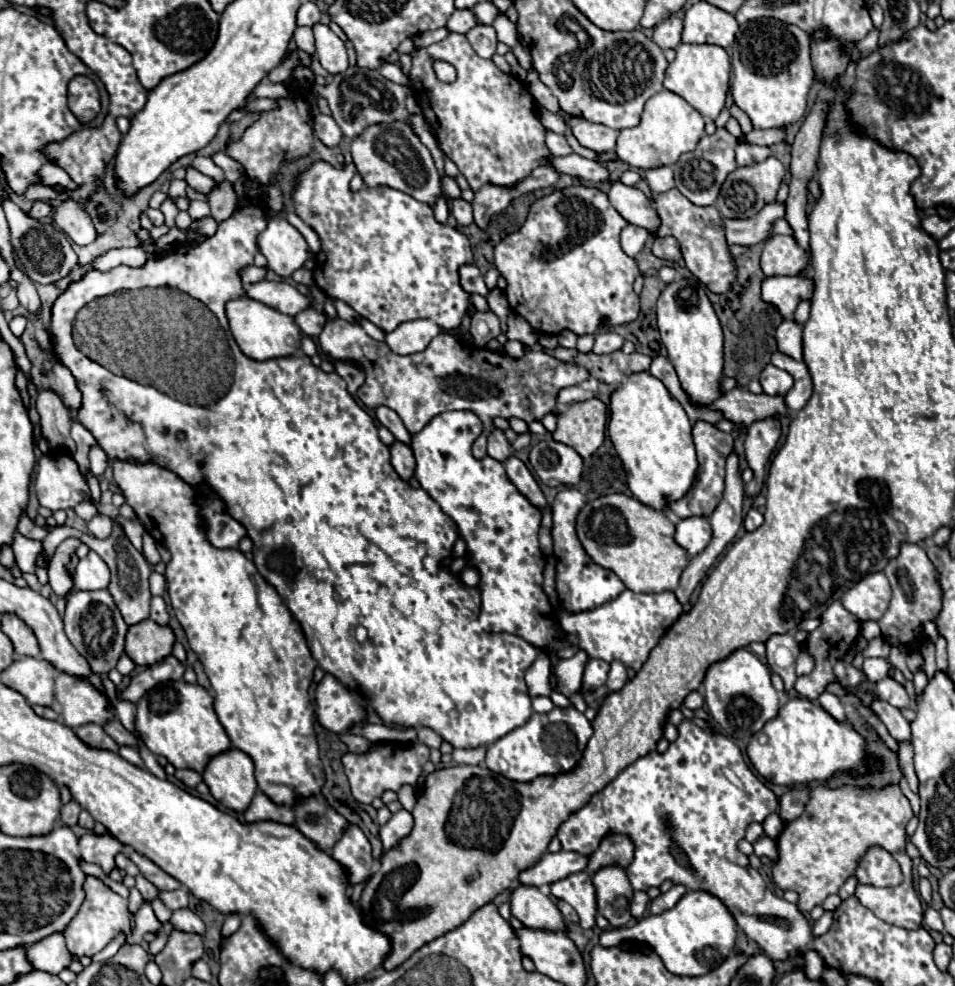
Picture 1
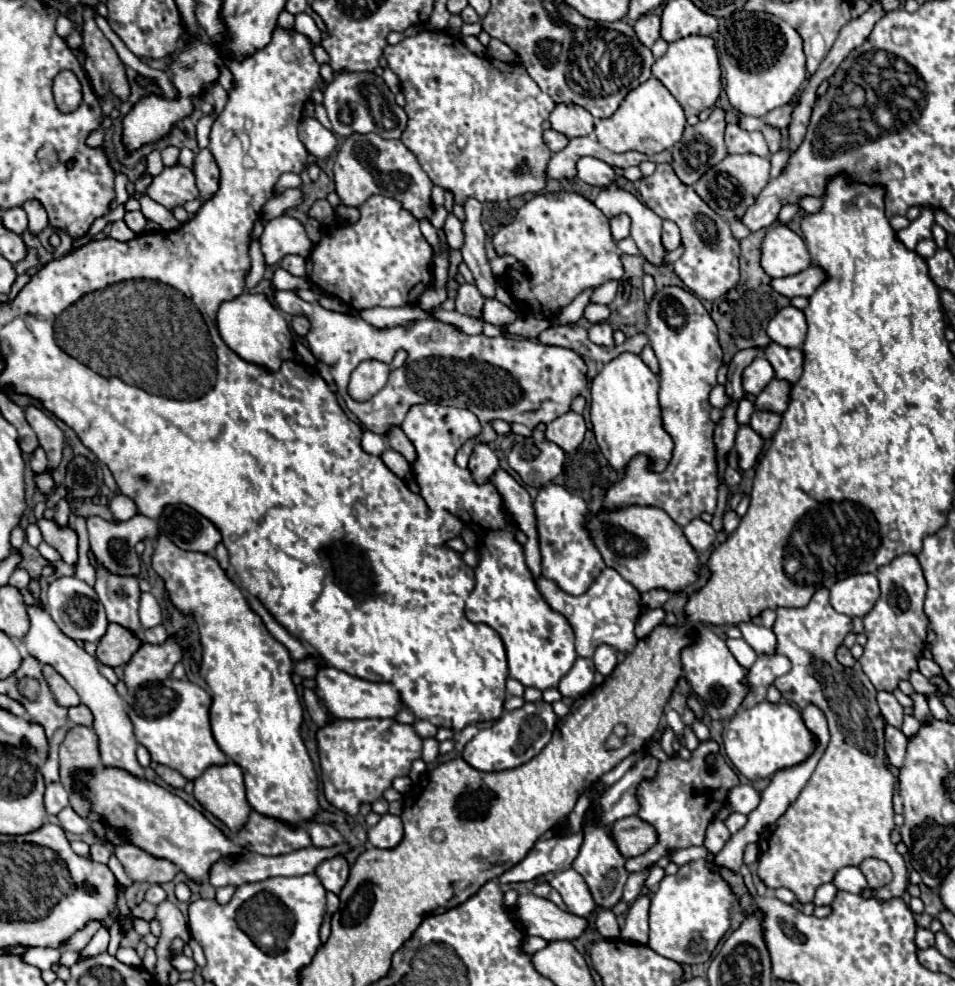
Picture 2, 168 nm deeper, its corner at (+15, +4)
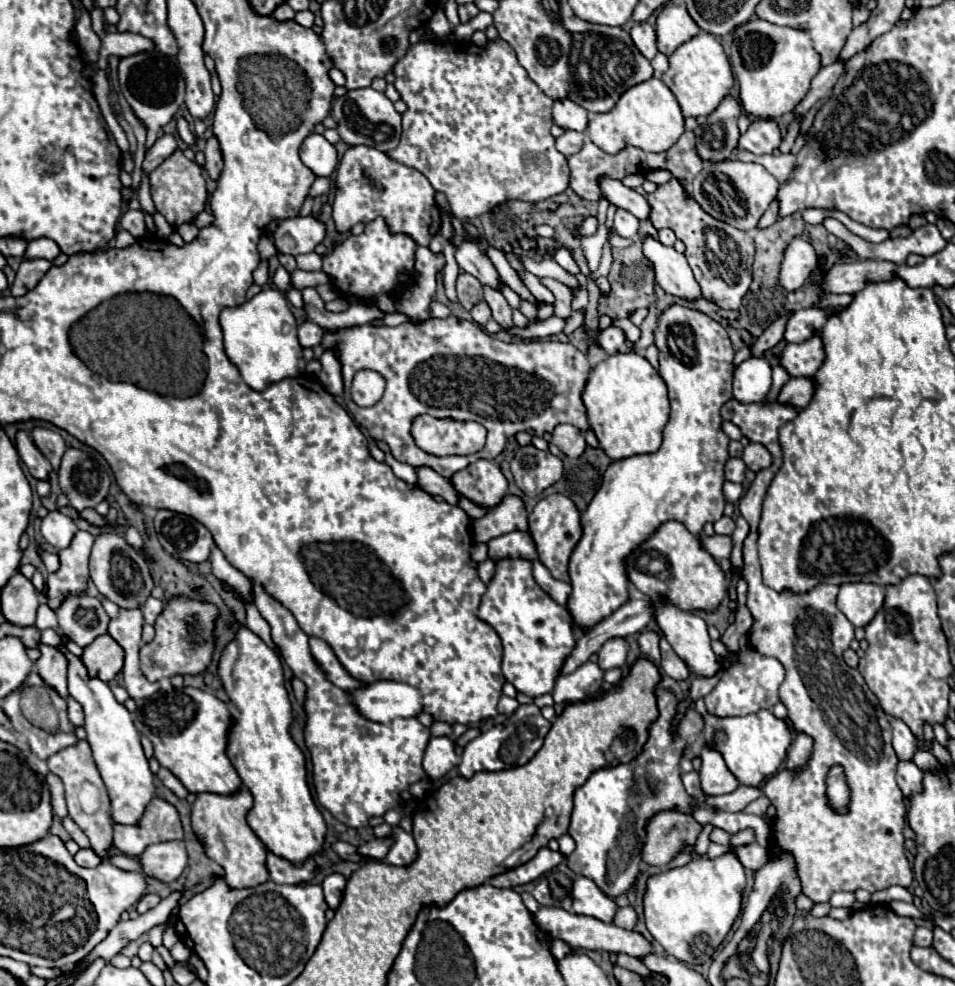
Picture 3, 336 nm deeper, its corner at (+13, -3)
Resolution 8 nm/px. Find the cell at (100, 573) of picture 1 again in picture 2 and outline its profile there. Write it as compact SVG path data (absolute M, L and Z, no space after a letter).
M40 519L38 527L42 531L44 541L54 547L62 559L70 565L78 561L78 537L70 525L58 525L54 519Z

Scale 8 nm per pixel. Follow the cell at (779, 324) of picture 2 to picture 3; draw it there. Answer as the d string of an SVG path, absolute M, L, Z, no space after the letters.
M806 308L806 310L794 312L786 322L784 340L790 344L800 344L800 342L812 338L812 334L818 332L818 328L822 326L822 320L826 320L826 316L830 316L830 312L838 312L838 308L836 310Z

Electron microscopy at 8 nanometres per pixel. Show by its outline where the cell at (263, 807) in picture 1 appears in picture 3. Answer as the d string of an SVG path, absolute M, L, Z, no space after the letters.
M270 850L266 852L266 868L270 872L270 880L278 884L298 884L298 882L308 882L314 878L314 858L306 858L302 866L292 864L286 858L274 856Z

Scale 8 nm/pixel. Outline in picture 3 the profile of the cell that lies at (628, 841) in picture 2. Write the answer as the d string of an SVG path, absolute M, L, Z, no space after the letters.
M676 810L654 814L646 822L646 838L642 846L642 862L650 866L666 866L684 844L694 844L702 826L690 816Z

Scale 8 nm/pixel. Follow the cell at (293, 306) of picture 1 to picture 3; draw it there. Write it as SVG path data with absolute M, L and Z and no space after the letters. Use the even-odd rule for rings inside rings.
M450 314L444 320L430 318L426 322L418 322L418 324L408 322L408 324L400 324L394 328L364 324L364 326L338 328L334 332L324 330L322 348L332 350L336 354L342 366L342 378L344 378L344 396L342 396L344 406L354 416L354 420L362 428L366 428L370 438L374 442L388 444L392 456L398 462L406 462L410 466L430 466L432 470L436 470L440 476L448 480L478 458L494 460L504 450L508 438L518 432L530 432L536 436L544 436L544 432L552 432L562 422L572 424L580 428L582 432L586 432L588 428L582 392L588 382L586 378L590 374L590 362L586 354L580 352L570 342L518 342L518 344L510 342L506 344L506 342L492 338L476 322L468 322L468 320L462 320ZM362 368L372 368L386 378L386 392L382 400L370 408L360 408L350 398L352 378ZM420 414L430 414L438 418L452 416L456 420L480 422L488 430L486 446L480 452L470 454L470 456L444 456L444 458L426 456L426 452L422 452L410 436L412 420Z

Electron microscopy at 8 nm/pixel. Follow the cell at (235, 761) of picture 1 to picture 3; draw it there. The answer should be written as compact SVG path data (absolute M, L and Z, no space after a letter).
M242 786L234 794L198 794L192 804L192 828L204 840L206 854L226 870L226 882L232 890L252 888L268 880L266 848L246 822L246 812L252 808L252 794Z

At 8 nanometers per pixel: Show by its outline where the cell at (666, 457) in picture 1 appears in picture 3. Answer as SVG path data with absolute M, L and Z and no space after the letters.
M612 354L592 368L582 394L588 422L610 460L622 460L636 454L656 452L662 444L662 428L666 426L670 404L662 378L650 362L636 354Z

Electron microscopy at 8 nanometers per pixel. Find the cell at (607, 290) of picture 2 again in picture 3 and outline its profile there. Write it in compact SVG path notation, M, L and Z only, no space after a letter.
M576 310L568 320L566 320L566 326L564 326L564 334L572 334L576 328L580 328L584 324L584 318L586 318L586 310Z

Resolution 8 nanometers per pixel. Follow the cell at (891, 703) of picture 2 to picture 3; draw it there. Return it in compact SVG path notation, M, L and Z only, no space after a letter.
M890 716L890 726L892 726L892 746L898 754L898 758L902 760L902 756L906 756L906 760L912 760L914 748L916 748L916 736L910 732L910 728L900 720Z

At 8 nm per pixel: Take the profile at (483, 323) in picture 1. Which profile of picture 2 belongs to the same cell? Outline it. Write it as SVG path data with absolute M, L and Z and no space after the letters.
M462 283L458 287L458 297L456 297L456 311L470 315L470 317L482 317L482 305L484 297L476 289L476 285Z

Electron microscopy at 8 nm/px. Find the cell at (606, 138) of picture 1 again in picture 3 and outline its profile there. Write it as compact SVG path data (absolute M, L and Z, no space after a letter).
M570 100L554 102L552 114L554 114L554 122L564 130L584 132L588 128L588 112Z

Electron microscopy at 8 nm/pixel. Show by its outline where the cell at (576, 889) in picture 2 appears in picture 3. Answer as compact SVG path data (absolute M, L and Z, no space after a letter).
M578 876L572 882L570 896L572 896L572 908L576 914L594 916L606 924L612 922L616 914L616 904L606 894L602 894L600 888L590 878Z

